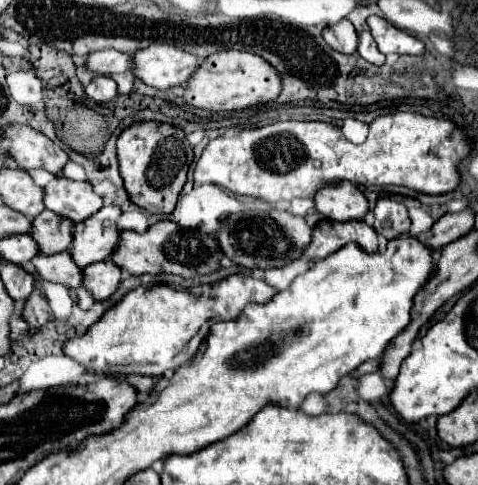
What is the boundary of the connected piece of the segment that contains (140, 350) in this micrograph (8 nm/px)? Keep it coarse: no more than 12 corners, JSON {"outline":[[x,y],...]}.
{"outline":[[210,284],[140,286],[68,358],[94,374],[165,371],[210,324]]}

